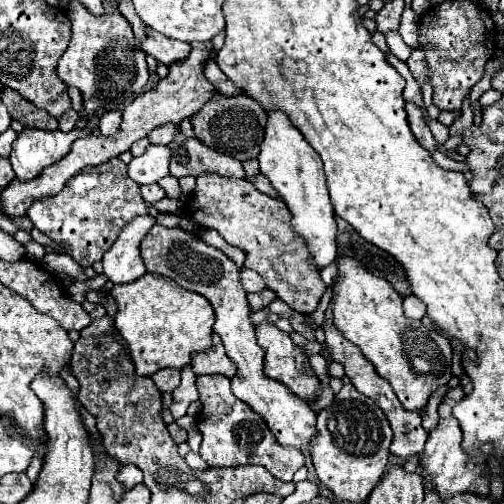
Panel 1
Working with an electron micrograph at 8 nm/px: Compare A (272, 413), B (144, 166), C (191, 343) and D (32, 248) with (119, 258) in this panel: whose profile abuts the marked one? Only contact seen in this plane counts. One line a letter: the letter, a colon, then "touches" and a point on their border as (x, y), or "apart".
A: touches (139, 246)
B: apart
C: touches (131, 281)
D: apart

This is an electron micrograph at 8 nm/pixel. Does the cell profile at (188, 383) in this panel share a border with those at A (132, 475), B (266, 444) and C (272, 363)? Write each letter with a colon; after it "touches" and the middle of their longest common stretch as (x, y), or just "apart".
A: apart
B: touches (197, 388)
C: apart

